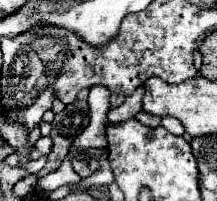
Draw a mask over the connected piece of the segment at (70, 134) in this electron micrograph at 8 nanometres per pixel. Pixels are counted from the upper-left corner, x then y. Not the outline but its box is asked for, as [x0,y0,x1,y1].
[37,100,89,178]

